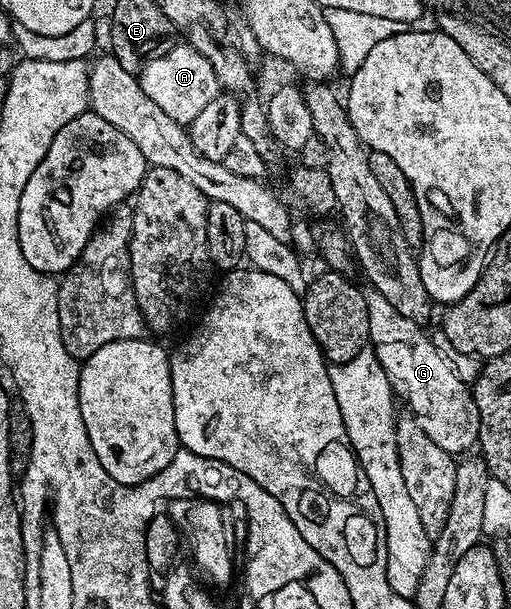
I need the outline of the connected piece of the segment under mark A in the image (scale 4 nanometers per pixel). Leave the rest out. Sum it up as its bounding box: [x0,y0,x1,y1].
[138,45,222,125]

